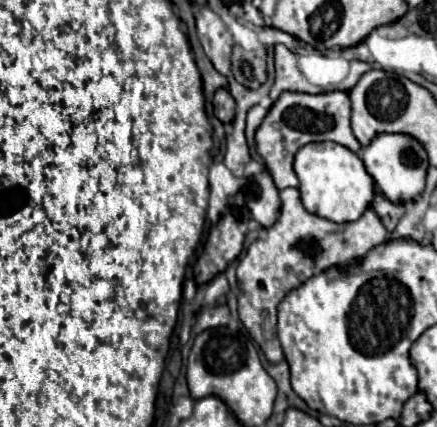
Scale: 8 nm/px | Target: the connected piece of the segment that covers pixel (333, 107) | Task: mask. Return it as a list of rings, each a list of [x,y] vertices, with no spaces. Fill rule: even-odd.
[[[283,92],[255,132],[257,148],[301,148],[309,142],[323,140],[333,140],[337,144],[347,146],[353,152],[361,150],[361,144],[357,142],[351,130],[351,100],[345,92]]]

